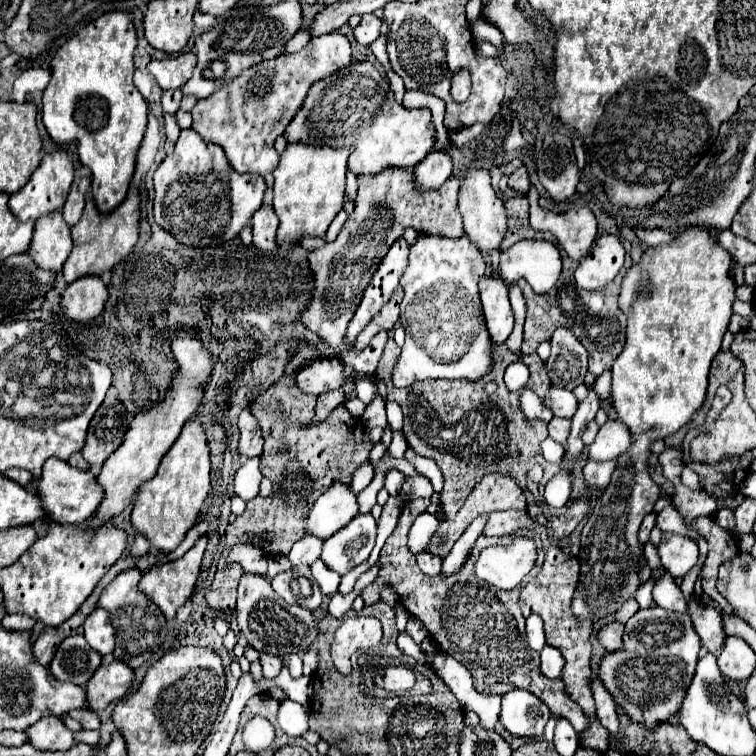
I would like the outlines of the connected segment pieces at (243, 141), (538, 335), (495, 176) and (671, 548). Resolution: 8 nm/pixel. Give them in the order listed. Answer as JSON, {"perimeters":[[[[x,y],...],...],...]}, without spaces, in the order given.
{"perimeters":[[[[330,32],[312,38],[300,52],[264,60],[240,72],[230,84],[222,86],[212,96],[198,100],[192,108],[192,130],[196,130],[206,142],[222,146],[228,162],[236,172],[252,172],[266,176],[278,166],[278,152],[274,148],[276,138],[294,118],[296,110],[308,88],[336,70],[350,64],[350,42],[340,32]]],[[[564,250],[562,252],[562,260],[564,260],[564,270],[560,274],[560,280],[556,282],[556,286],[546,292],[546,294],[534,294],[532,288],[520,280],[518,286],[522,288],[524,300],[526,300],[526,324],[524,324],[524,342],[522,342],[522,354],[534,354],[538,344],[544,340],[550,340],[550,336],[554,334],[556,328],[568,328],[588,350],[588,370],[594,376],[600,376],[606,368],[612,366],[612,362],[616,360],[616,356],[622,352],[624,346],[624,334],[626,334],[626,316],[624,312],[618,308],[618,292],[620,292],[620,282],[628,272],[628,266],[632,262],[626,262],[622,272],[614,278],[614,282],[610,282],[608,288],[604,290],[596,290],[596,292],[588,292],[576,286],[574,280],[574,270],[578,266],[578,262],[570,260]]],[[[502,165],[502,166],[493,166],[490,169],[490,177],[491,177],[491,185],[493,186],[497,196],[501,199],[504,200],[504,197],[502,195],[502,191],[498,187],[498,183],[500,179],[502,178],[503,175],[510,175],[512,172],[514,172],[515,166],[512,165]]],[[[662,532],[662,540],[658,544],[658,554],[662,566],[672,576],[684,576],[698,562],[698,544],[682,534]]]]}

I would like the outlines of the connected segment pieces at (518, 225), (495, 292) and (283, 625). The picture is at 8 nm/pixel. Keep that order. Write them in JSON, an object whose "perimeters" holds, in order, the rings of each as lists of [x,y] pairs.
{"perimeters":[[[[524,194],[506,200],[506,214],[508,214],[508,232],[502,240],[502,246],[512,246],[522,238],[544,238],[550,242],[556,242],[556,238],[550,232],[536,232],[528,224],[528,198]]],[[[494,278],[480,280],[480,298],[484,308],[486,328],[494,344],[504,344],[514,328],[514,314],[508,300],[508,288]]],[[[242,574],[238,584],[238,626],[248,638],[248,644],[258,652],[270,652],[274,656],[288,656],[292,652],[304,652],[318,636],[318,620],[316,612],[286,604],[270,586],[270,580],[262,574]]]]}

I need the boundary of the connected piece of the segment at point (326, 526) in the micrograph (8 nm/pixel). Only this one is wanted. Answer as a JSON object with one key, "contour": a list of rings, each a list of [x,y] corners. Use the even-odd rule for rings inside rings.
{"contour":[[[334,484],[314,502],[310,514],[306,516],[306,534],[326,540],[334,532],[344,528],[356,514],[358,504],[356,496],[352,494],[352,488],[344,484]]]}

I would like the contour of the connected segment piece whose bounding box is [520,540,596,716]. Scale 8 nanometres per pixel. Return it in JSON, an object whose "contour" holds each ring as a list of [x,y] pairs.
{"contour":[[[544,540],[544,564],[542,570],[536,576],[536,586],[524,586],[520,592],[520,606],[522,614],[538,614],[544,620],[544,630],[546,630],[546,644],[558,648],[562,656],[566,658],[566,668],[562,674],[562,680],[566,684],[566,692],[570,692],[572,700],[576,700],[582,710],[588,716],[596,716],[594,708],[594,698],[592,698],[592,670],[590,670],[590,658],[592,658],[592,646],[590,646],[590,630],[592,622],[578,622],[572,616],[570,610],[570,600],[572,594],[578,586],[578,560],[574,556],[566,556],[560,548],[552,546],[550,542]]]}

